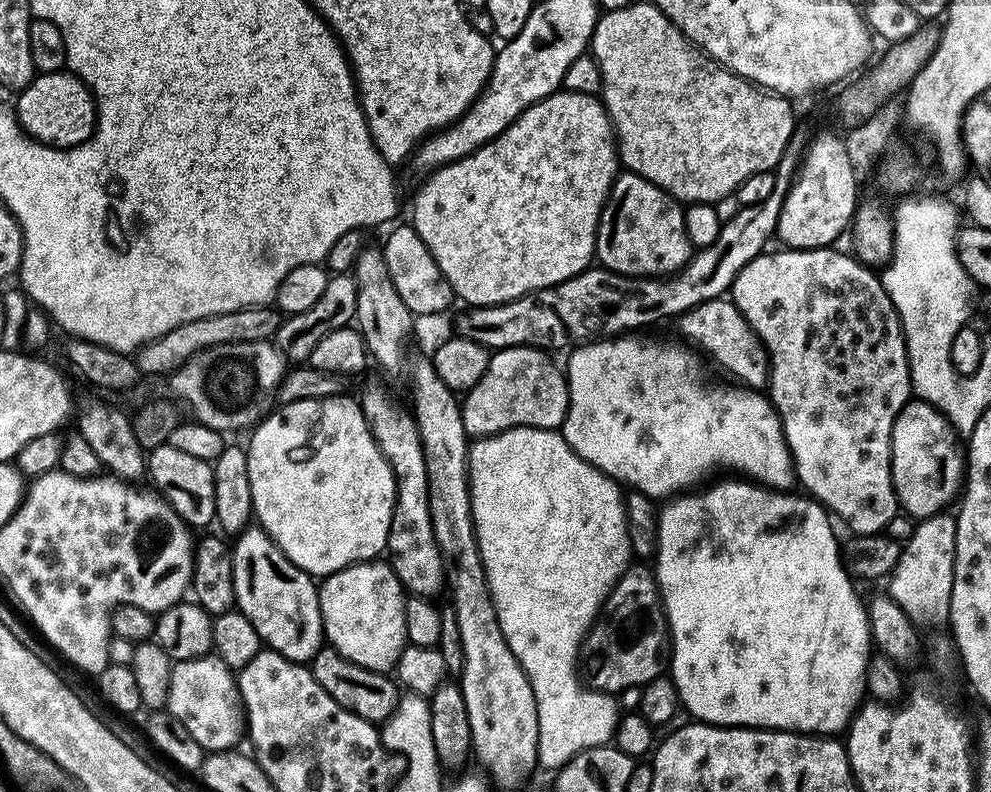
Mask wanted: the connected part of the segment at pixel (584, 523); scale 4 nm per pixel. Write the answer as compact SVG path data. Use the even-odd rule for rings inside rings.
M511 428L505 432L496 432L492 436L482 436L471 441L468 450L468 493L472 499L472 527L476 533L476 545L480 551L480 561L488 579L488 593L492 595L505 642L509 644L514 658L521 664L530 686L533 687L537 700L539 767L559 770L572 756L577 756L587 748L599 748L607 745L615 737L618 711L611 695L595 691L582 683L578 675L578 657L589 628L596 622L605 600L612 593L612 588L630 567L632 547L628 541L628 519L624 513L625 493L621 485L609 478L605 472L599 472L590 462L586 462L571 446L564 441L559 431L551 428Z

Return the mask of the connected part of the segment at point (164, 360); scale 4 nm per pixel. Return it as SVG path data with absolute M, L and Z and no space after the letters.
M272 306L243 308L237 312L198 318L194 322L186 322L182 326L162 334L158 339L150 341L149 344L145 344L135 353L136 367L143 375L145 372L148 376L164 376L167 372L175 374L195 352L234 342L271 341L275 337L276 331L280 329L281 319L281 313Z

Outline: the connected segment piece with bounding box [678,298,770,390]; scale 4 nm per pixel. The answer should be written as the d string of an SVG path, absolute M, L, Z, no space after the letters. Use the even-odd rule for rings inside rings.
M721 298L702 302L679 317L678 324L689 336L687 339L693 345L701 344L732 375L729 377L735 378L741 385L750 388L767 389L770 375L768 352L756 331L746 322L746 318L736 309L731 299Z

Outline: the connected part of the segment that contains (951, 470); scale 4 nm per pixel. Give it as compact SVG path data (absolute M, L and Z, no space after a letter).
M909 399L898 414L892 427L892 488L896 491L899 507L909 517L923 518L943 512L952 499L957 499L966 472L966 460L956 440L956 429L925 400Z

